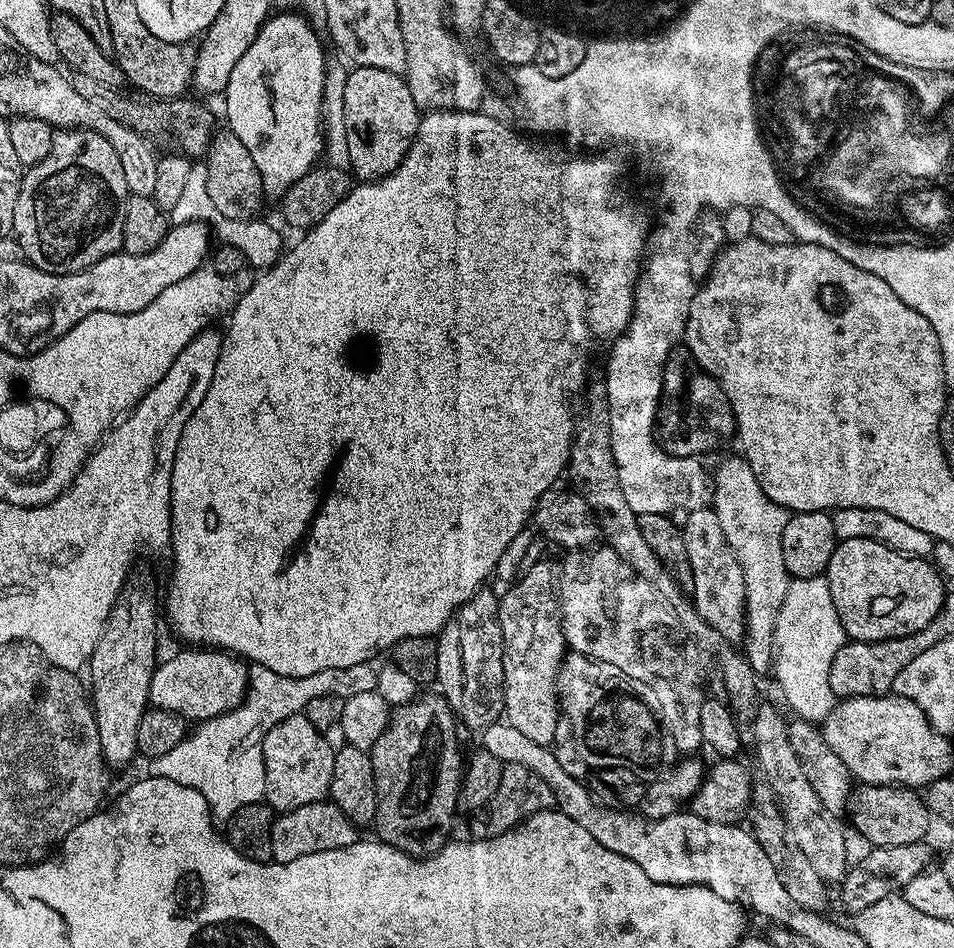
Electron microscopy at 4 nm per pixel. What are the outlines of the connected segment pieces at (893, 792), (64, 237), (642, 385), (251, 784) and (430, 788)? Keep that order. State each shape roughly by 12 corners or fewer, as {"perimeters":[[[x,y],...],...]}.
{"perimeters":[[[865,784],[852,824],[873,848],[918,843],[930,813],[917,789]],[[53,131],[20,182],[17,249],[43,272],[123,249],[122,162]],[[627,328],[602,379],[630,510],[690,513],[714,500],[695,456],[656,439],[664,372]],[[371,663],[306,678],[248,670],[234,710],[151,761],[217,821],[261,803],[266,734],[315,696],[376,691]],[[443,696],[391,713],[371,750],[375,835],[432,856],[458,812]]]}

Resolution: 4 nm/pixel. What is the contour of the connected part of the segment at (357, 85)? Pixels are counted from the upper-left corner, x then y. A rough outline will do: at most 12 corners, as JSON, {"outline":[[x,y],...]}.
{"outline":[[353,67],[348,168],[381,180],[406,158],[422,110],[407,79]]}

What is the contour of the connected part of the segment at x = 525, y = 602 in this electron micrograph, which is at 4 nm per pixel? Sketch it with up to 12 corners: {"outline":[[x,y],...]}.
{"outline":[[546,561],[499,597],[506,723],[551,745],[566,656]]}

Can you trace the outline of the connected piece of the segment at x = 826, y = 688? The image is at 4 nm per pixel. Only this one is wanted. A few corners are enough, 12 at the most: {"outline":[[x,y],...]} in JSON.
{"outline":[[827,577],[791,579],[774,626],[792,716],[823,722],[846,642]]}

